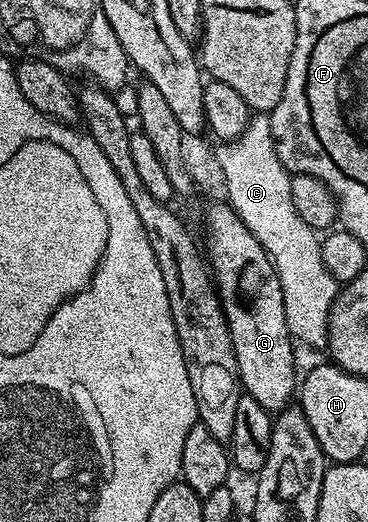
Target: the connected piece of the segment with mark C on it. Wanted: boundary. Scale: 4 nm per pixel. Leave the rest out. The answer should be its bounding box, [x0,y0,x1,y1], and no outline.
[215,116,339,348]

